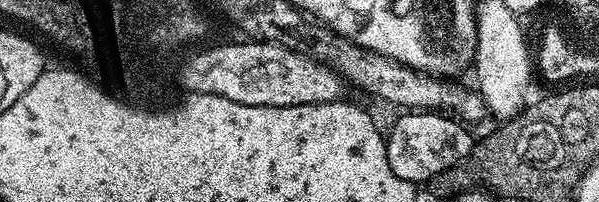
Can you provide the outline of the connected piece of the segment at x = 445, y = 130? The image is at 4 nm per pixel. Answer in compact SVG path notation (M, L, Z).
M408 110L396 120L392 133L387 133L388 161L390 170L398 174L398 178L409 180L411 184L423 185L434 174L442 174L454 162L466 158L474 143L471 136L459 119L435 110Z

